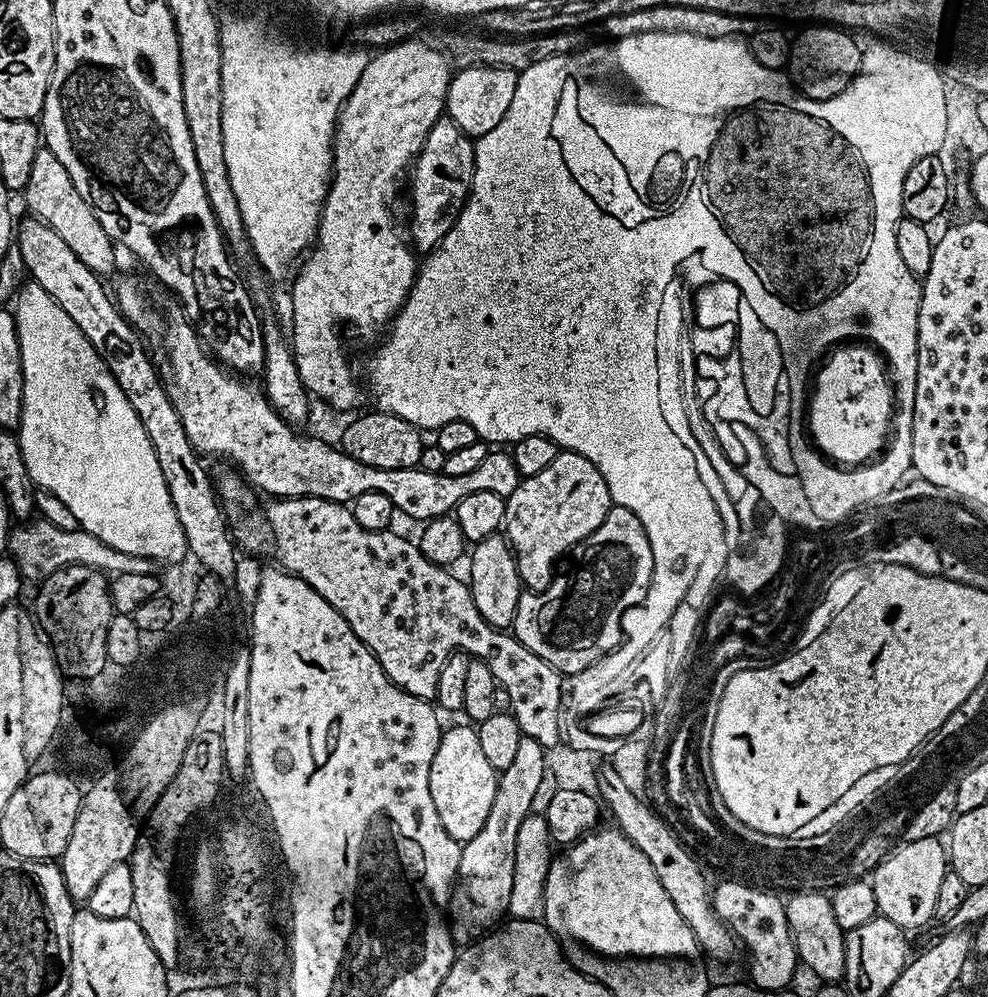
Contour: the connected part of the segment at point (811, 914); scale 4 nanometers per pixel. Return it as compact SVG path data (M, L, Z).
M820 890L797 891L789 896L792 897L787 897L784 909L799 963L803 967L805 964L817 976L817 981L843 981L846 966L845 929L840 928L838 918L834 918L831 899Z

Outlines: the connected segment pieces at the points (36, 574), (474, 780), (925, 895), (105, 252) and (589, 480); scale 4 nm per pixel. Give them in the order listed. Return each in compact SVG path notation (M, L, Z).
M43 518L24 522L16 527L13 527L8 533L6 552L18 566L21 577L25 581L43 582L44 579L54 575L58 570L69 568L75 564L90 566L96 572L117 576L122 574L153 574L154 572L153 561L148 560L145 556L122 554L120 550L114 550L114 546L106 546L106 542L102 542L102 538L94 538L94 534L84 531L81 527L74 530L62 530Z
M464 724L441 731L434 762L430 762L430 798L434 798L434 810L438 810L438 819L446 834L461 842L474 838L474 834L486 826L498 779L497 769L492 768L486 754L482 754L476 728Z
M937 837L924 838L921 841L910 841L901 843L892 849L884 861L870 873L870 883L874 890L876 899L876 911L890 922L894 922L898 927L905 930L920 928L927 920L934 917L934 902L938 902L938 889L942 886L942 878L945 872L949 871L950 860L946 855L946 848Z
M42 150L38 158L34 158L34 170L30 170L30 182L24 187L22 199L28 203L28 208L33 217L39 218L48 224L74 254L91 272L96 273L101 278L108 278L108 275L116 268L117 245L102 230L102 222L94 218L94 210L86 206L86 198L74 190L74 182L70 182L70 174L66 174L66 166L54 158L54 154L47 150Z
M567 450L557 451L554 462L546 466L539 474L526 476L504 502L503 531L506 539L516 554L516 565L520 583L527 591L544 592L554 579L552 563L569 550L575 549L580 541L585 540L606 518L609 508L613 507L612 495L602 478L602 474L582 454Z

